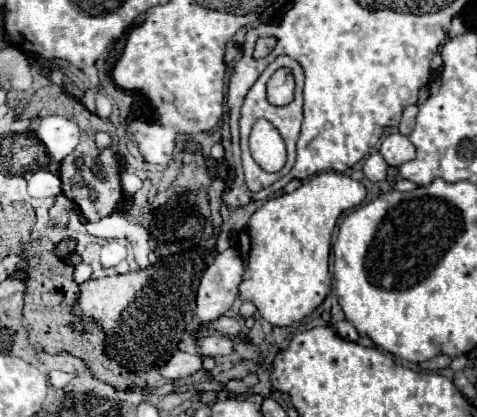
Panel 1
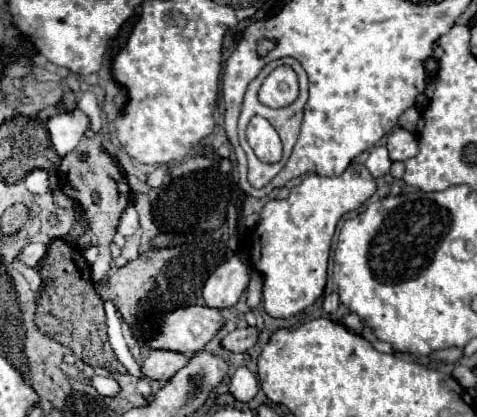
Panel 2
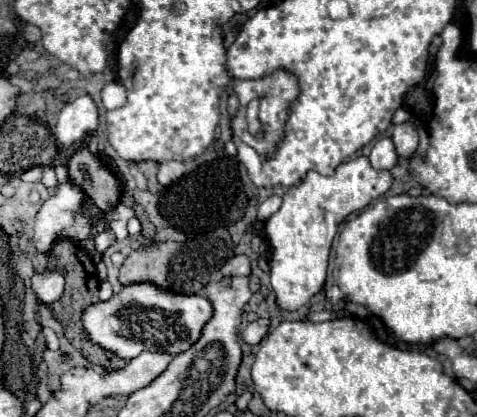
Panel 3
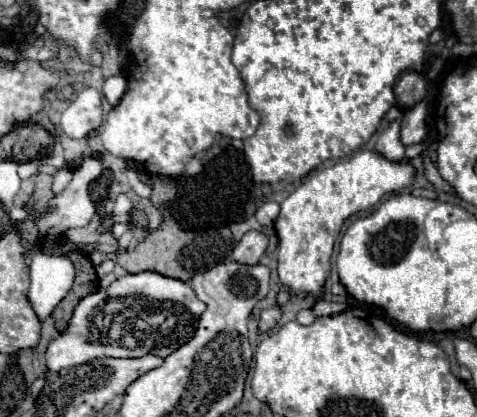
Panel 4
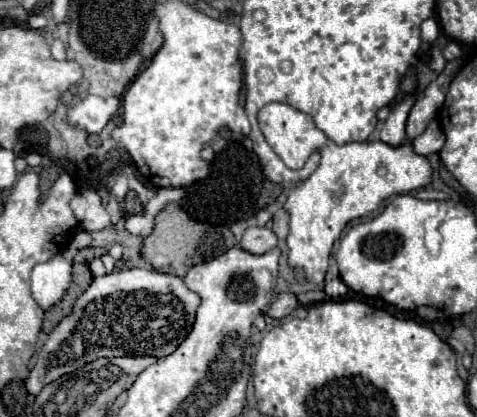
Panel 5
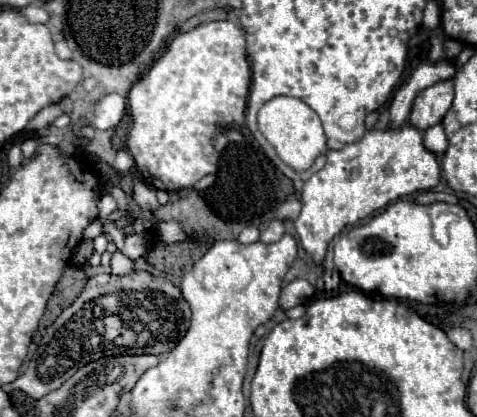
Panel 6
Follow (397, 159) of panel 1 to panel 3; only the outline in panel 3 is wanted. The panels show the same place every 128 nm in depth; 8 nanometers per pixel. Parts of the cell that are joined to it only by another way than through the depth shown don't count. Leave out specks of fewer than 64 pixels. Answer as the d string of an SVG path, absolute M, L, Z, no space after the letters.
M400 124L392 128L392 142L400 158L410 158L418 148L418 134L412 124Z

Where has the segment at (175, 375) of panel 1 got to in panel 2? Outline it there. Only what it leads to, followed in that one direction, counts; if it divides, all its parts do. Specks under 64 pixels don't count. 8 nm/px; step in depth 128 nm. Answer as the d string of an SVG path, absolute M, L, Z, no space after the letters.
M152 350L144 360L142 372L150 380L170 380L180 368L188 364L188 356L170 350Z

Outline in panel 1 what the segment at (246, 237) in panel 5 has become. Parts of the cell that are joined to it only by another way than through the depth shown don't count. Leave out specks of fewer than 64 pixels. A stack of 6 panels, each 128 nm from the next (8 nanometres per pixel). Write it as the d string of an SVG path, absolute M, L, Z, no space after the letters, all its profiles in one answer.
M228 248L220 252L214 262L204 270L196 292L196 320L208 324L220 318L236 300L238 284L242 280L244 266L238 250Z

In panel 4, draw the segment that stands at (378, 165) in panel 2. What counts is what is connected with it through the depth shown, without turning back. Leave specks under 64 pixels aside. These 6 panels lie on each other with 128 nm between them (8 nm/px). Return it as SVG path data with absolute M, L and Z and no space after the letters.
M400 120L390 122L390 126L380 134L374 150L390 162L402 162L404 160L406 148L400 142Z

